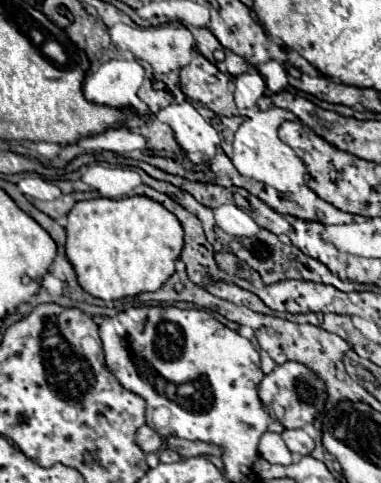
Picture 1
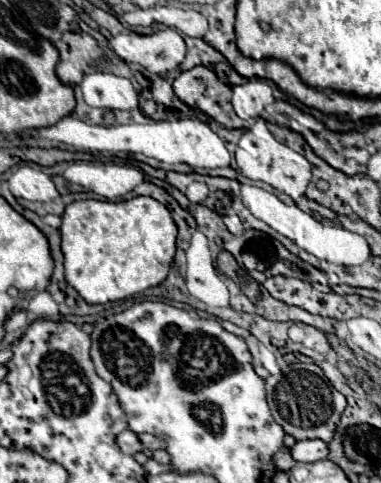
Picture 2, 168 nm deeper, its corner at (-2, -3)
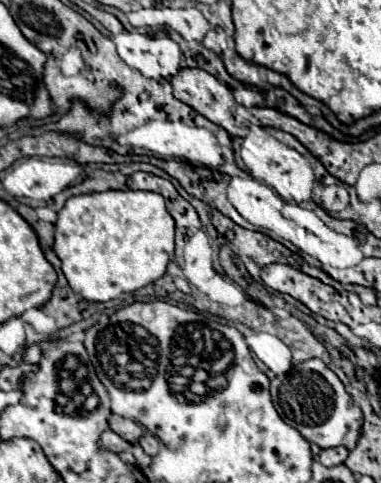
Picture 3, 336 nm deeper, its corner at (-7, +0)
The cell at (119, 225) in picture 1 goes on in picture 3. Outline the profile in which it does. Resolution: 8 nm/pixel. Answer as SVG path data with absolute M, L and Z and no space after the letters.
M105 191L75 195L59 211L53 249L77 295L87 301L111 301L165 275L175 251L175 221L159 193Z

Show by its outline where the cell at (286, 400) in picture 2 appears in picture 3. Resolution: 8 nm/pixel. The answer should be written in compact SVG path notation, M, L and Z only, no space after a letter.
M307 359L293 365L287 375L275 377L271 381L271 397L281 419L295 427L309 443L315 443L321 449L339 445L347 449L355 447L359 439L359 427L363 423L363 413L345 391L341 379L321 359Z

